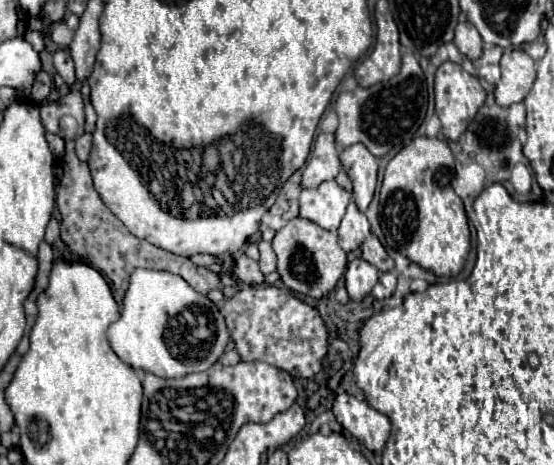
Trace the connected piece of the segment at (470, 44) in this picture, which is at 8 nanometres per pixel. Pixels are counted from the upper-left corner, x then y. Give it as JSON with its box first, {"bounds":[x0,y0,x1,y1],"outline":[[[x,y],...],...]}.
{"bounds":[453,21,483,61],"outline":[[[469,21],[459,23],[459,25],[455,27],[455,39],[453,39],[453,43],[455,43],[457,49],[459,49],[465,57],[469,57],[471,61],[479,59],[483,41],[481,41],[479,31],[475,31],[475,27],[473,27]]]}

